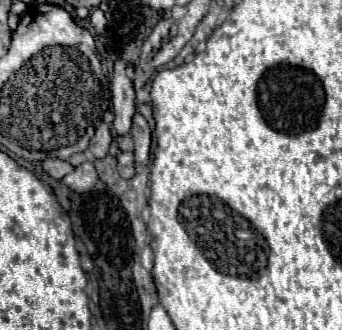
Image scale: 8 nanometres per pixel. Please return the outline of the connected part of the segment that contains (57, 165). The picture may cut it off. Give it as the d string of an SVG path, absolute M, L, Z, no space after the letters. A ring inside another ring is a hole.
M44 159L42 161L42 169L54 179L62 179L64 175L72 173L74 167L68 161L62 161L62 159Z

